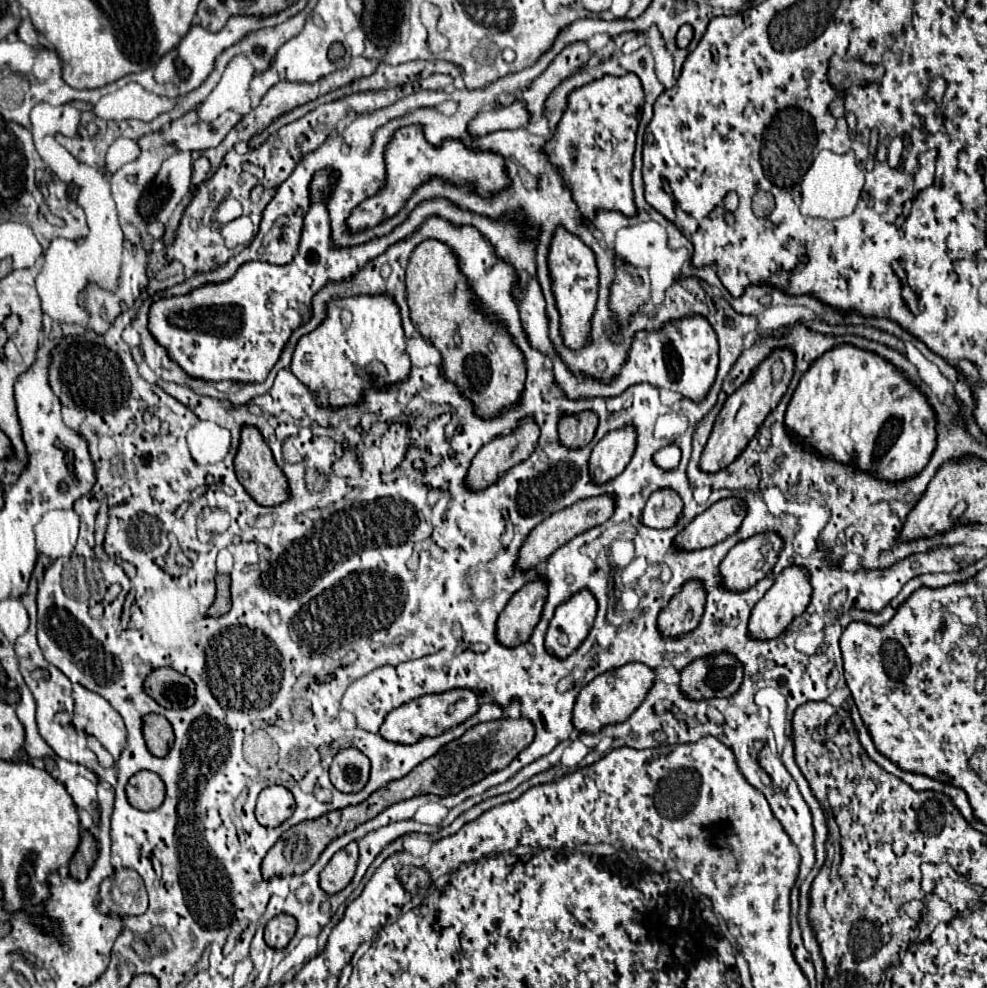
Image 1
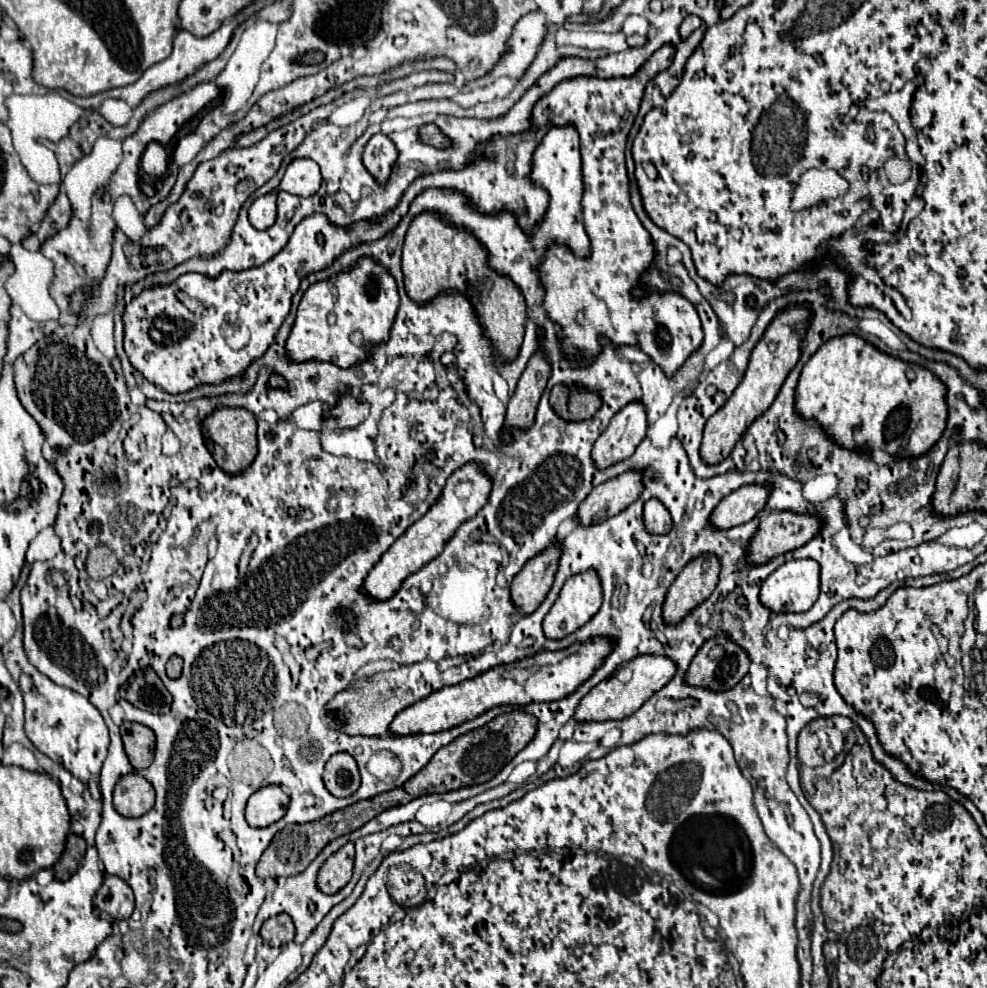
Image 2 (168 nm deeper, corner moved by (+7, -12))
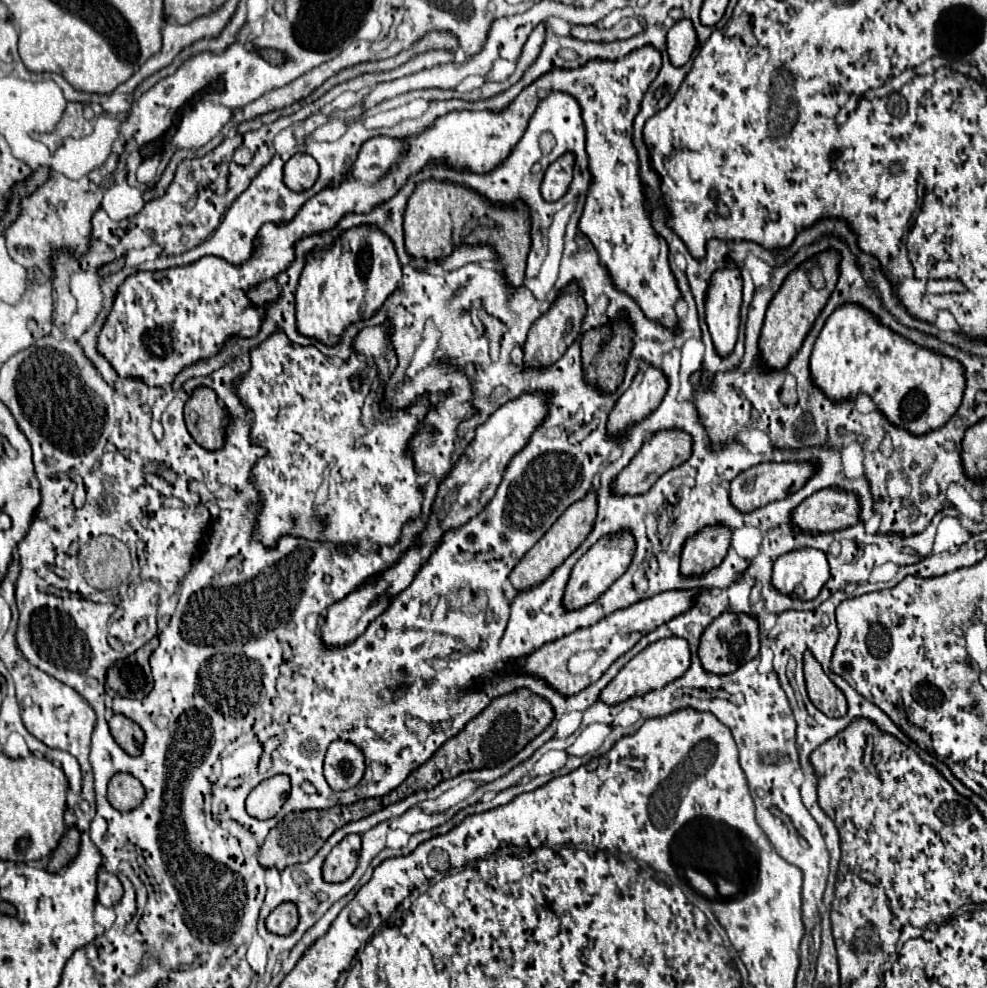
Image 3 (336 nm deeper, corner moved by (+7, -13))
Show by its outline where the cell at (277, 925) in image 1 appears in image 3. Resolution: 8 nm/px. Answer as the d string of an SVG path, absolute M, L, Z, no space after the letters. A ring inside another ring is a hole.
M284 902L280 904L268 918L266 918L266 928L272 934L278 936L288 936L294 932L294 928L298 926L298 912L294 908L294 904Z

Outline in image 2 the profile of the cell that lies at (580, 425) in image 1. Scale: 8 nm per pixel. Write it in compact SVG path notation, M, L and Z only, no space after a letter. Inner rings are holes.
M554 385L550 393L550 403L560 417L568 421L582 421L590 419L598 411L602 399L598 393L578 385Z

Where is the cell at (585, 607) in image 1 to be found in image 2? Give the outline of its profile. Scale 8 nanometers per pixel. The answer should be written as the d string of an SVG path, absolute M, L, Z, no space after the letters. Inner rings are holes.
M596 571L572 575L548 615L544 617L544 635L548 639L562 639L582 627L598 613L602 605L602 585Z

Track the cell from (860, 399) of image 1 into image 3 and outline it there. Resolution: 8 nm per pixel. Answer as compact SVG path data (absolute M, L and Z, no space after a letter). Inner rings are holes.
M844 304L842 308L836 308L826 320L810 356L810 374L812 374L812 384L818 390L822 390L822 394L834 404L840 404L844 400L854 400L860 394L866 394L868 398L872 398L878 412L892 426L902 428L914 436L922 436L926 432L942 428L958 410L966 386L962 376L962 366L956 360L946 360L944 356L938 356L930 350L924 350L904 340L902 336L880 326L872 314L858 308L856 304Z

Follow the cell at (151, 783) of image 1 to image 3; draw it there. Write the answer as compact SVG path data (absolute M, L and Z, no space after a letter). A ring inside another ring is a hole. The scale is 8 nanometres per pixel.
M116 774L108 784L108 802L118 812L130 812L138 808L146 798L146 790L132 774Z

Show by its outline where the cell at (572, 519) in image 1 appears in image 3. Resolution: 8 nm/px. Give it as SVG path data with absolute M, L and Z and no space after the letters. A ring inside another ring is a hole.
M658 432L648 442L644 442L642 450L632 458L632 462L612 480L610 488L616 496L638 496L652 488L652 484L670 468L676 468L690 456L690 436L686 432Z

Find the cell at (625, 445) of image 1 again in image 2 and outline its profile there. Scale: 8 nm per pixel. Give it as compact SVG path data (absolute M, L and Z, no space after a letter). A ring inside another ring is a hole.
M642 403L624 405L612 419L606 431L598 437L592 449L594 463L604 469L618 461L628 459L640 441L646 437L646 407Z

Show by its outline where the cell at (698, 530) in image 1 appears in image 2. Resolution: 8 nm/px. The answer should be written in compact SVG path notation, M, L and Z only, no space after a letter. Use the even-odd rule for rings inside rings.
M742 485L740 489L732 491L718 503L712 513L712 525L716 529L730 529L754 519L764 507L770 495L770 485Z

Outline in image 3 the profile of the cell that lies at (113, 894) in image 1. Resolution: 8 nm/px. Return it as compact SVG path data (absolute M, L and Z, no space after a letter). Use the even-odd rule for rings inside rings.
M100 870L98 872L98 902L112 908L122 900L122 894L124 894L122 882L114 874Z

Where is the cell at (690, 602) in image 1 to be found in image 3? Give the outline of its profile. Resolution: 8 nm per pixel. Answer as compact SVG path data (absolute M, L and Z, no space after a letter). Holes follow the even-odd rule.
M722 526L704 528L684 544L680 558L682 576L702 576L720 566L730 548L730 532Z

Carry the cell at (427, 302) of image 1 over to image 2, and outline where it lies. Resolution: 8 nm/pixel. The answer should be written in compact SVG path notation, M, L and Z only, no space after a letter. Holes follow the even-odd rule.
M422 211L408 227L402 249L402 271L406 293L418 303L430 301L434 295L450 287L466 293L474 303L484 333L488 339L492 339L498 357L514 359L518 355L526 325L524 295L512 279L498 275L498 271L488 265L488 251L472 233L462 227L448 225L432 211Z

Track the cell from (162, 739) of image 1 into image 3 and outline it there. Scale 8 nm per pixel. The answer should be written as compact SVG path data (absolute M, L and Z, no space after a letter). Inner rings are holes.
M112 716L108 724L110 724L110 732L114 740L118 742L118 746L130 756L140 756L142 744L146 740L142 728L126 716Z

